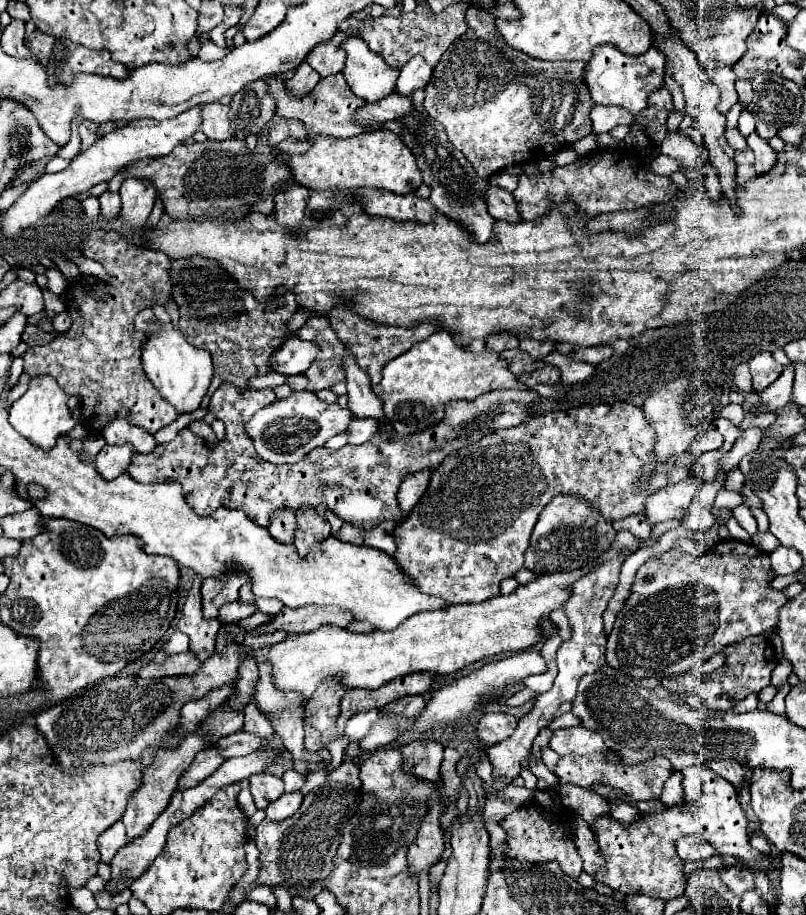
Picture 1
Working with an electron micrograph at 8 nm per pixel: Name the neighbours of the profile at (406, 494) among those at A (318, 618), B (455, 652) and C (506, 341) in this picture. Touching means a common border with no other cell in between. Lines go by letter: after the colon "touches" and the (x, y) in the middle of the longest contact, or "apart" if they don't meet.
A: apart
B: apart
C: apart

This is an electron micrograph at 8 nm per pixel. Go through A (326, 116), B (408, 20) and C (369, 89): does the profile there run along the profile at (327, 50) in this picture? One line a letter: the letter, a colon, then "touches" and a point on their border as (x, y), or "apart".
A: touches (331, 74)
B: touches (344, 32)
C: touches (344, 52)

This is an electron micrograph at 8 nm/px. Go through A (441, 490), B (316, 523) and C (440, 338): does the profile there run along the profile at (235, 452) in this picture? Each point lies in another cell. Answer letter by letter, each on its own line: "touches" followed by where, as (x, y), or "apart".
A: touches (482, 436)
B: touches (306, 505)
C: touches (457, 400)

